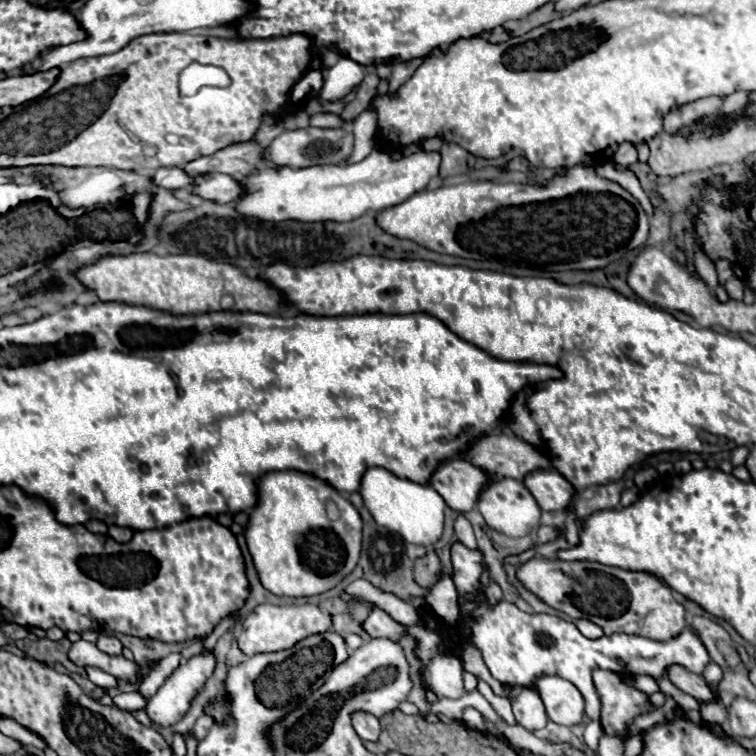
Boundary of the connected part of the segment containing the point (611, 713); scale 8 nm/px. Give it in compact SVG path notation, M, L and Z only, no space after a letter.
M596 669L594 687L602 704L601 724L608 735L620 735L636 715L648 713L648 695L636 691L630 681L618 673Z

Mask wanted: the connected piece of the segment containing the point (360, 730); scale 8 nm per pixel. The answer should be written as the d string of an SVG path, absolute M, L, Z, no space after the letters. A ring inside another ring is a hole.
M354 713L352 725L362 741L376 741L380 731L382 731L378 719L374 715L368 715L368 713Z

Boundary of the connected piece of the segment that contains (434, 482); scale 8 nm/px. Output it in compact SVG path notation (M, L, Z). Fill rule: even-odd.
M460 457L444 461L430 479L430 485L444 497L446 505L458 513L472 511L478 503L480 491L490 483L490 475L484 475L480 467L472 467L468 459Z

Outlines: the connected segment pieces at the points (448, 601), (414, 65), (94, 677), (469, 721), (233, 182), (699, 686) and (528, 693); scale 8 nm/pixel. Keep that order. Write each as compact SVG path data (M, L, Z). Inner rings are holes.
M440 575L440 583L434 583L428 589L426 603L430 609L446 623L446 625L456 625L460 619L460 605L458 605L458 593L452 583L450 575Z
M412 59L412 61L402 61L398 65L392 65L392 77L388 81L388 95L394 95L418 69L422 59Z
M84 667L84 671L86 671L86 677L95 685L103 689L114 689L116 687L116 679L110 677L110 674L95 667Z
M474 707L464 709L462 721L464 721L464 725L466 725L466 727L470 727L470 729L474 729L474 731L488 733L488 731L486 731L486 725L484 725L484 719L482 719L482 715L480 715L480 713L478 713Z
M224 173L198 175L194 191L204 199L210 199L216 203L236 203L244 195L244 187L240 185L240 181Z
M670 665L666 669L666 675L668 679L684 693L692 695L694 699L698 701L712 701L714 699L714 693L710 691L710 687L704 683L702 675L696 675L696 673L690 673L688 669L684 669L682 665Z
M522 689L520 695L512 701L512 713L518 725L528 731L544 729L548 723L548 715L544 715L544 703L534 689Z

